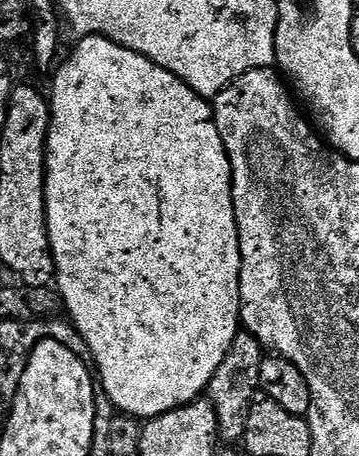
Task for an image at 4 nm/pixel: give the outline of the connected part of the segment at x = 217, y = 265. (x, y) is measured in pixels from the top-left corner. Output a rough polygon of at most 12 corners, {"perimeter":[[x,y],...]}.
{"perimeter":[[82,35],[51,75],[55,287],[120,414],[242,326],[210,100]]}

